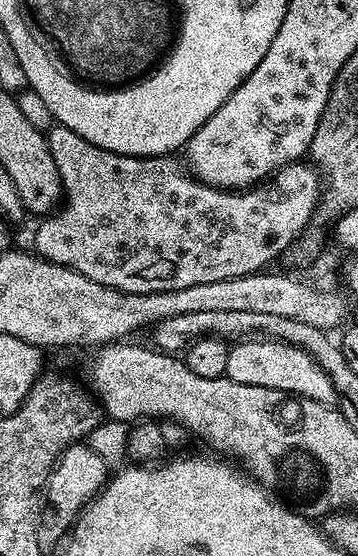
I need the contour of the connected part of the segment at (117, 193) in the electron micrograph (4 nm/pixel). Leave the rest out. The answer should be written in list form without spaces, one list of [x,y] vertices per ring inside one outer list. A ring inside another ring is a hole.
[[[58,124],[48,130],[47,136],[59,171],[63,204],[34,231],[32,252],[44,261],[68,265],[87,279],[121,293],[175,291],[195,283],[260,273],[310,228],[309,220],[314,220],[323,192],[322,178],[309,163],[288,166],[289,193],[270,183],[234,191],[205,185],[173,155],[128,157],[95,147],[83,135],[75,135],[71,127]]]

